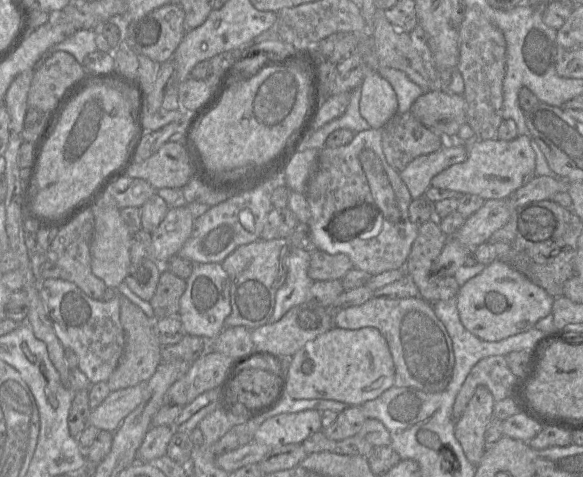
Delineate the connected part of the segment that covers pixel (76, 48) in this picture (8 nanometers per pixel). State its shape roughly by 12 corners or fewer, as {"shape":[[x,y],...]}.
{"shape":[[77,30],[51,46],[33,67],[34,73],[53,53],[65,51],[82,65],[98,50],[95,30]]}

